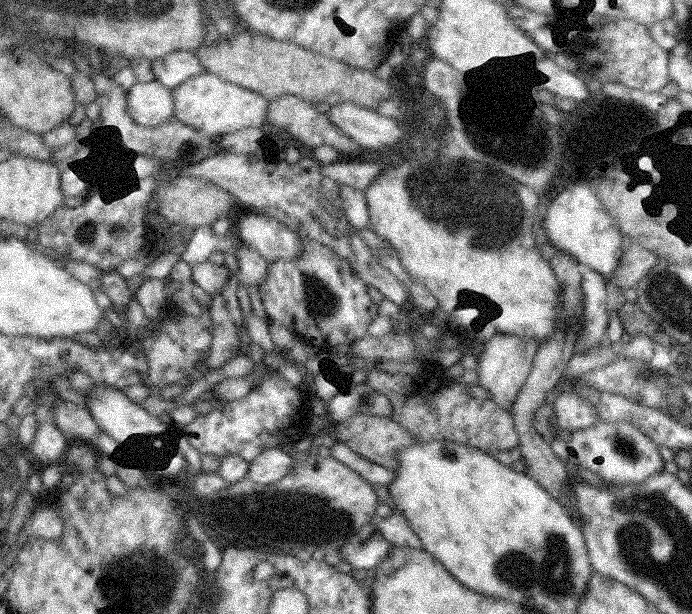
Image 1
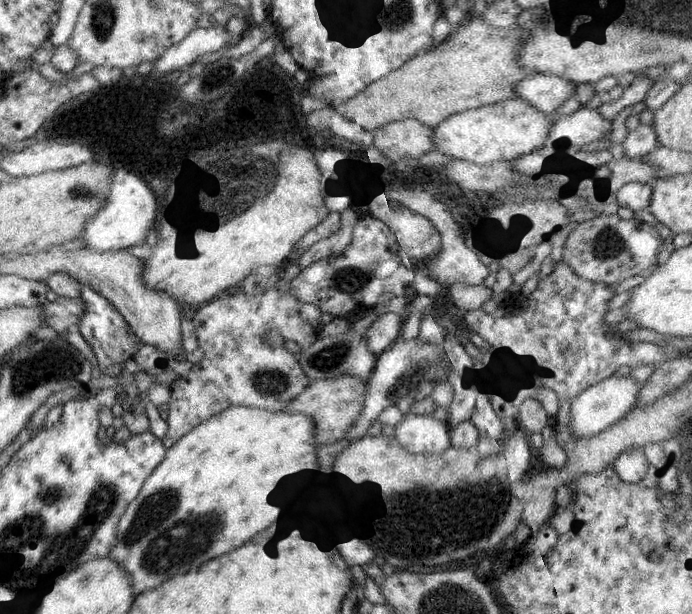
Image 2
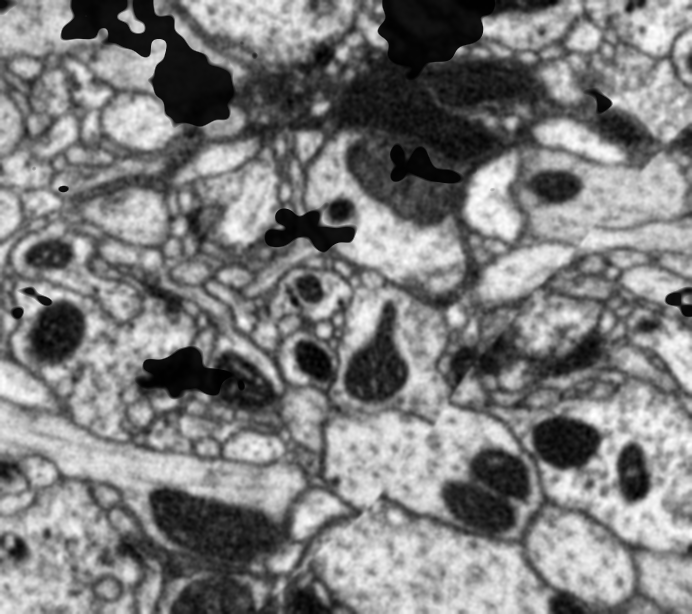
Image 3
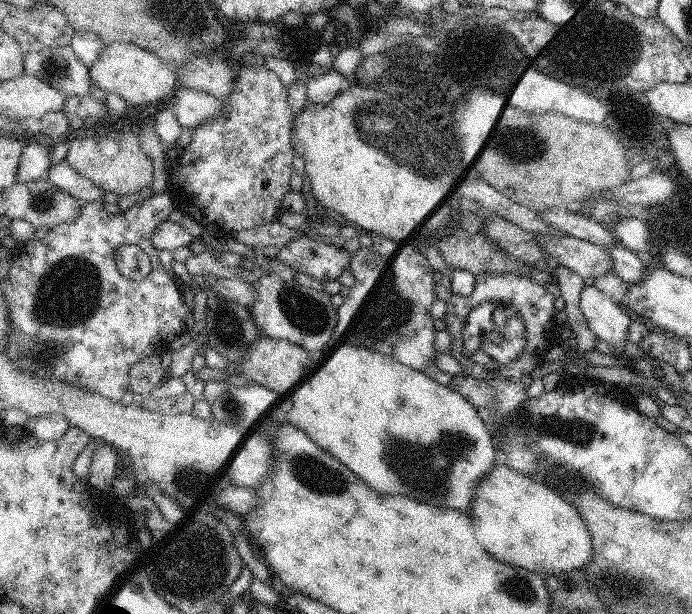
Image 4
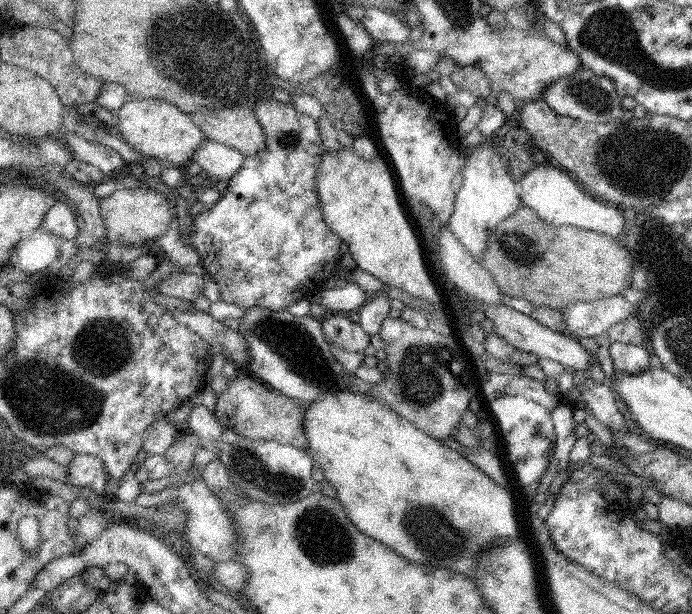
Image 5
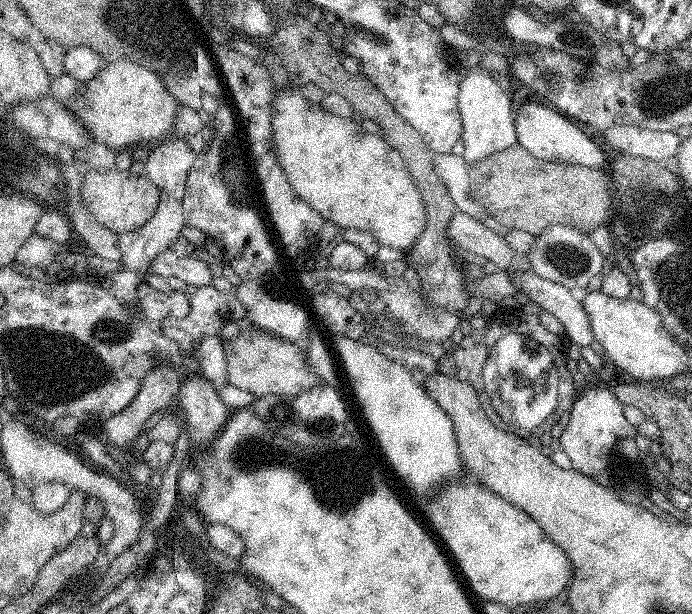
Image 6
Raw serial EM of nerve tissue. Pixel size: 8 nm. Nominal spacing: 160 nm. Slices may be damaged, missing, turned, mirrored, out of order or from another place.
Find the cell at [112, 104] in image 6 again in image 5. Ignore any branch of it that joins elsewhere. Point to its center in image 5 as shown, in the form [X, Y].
[160, 131]

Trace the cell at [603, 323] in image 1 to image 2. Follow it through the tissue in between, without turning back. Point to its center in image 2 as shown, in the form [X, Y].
[111, 340]

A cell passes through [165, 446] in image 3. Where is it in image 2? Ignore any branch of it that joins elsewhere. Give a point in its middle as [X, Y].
[515, 460]

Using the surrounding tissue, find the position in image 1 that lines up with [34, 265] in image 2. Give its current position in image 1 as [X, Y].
[642, 267]

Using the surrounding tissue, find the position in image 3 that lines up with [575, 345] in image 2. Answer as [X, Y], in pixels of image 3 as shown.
[90, 349]

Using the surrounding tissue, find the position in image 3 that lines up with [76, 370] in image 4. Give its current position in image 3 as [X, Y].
[69, 412]

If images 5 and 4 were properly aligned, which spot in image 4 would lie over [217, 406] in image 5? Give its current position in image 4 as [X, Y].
[195, 347]

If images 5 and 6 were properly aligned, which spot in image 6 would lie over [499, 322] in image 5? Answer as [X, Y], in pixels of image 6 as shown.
[508, 257]

